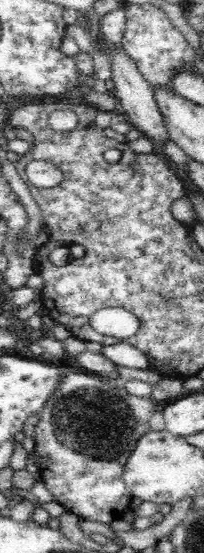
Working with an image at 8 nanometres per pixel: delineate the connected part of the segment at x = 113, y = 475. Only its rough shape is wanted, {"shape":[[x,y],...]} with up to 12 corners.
{"shape":[[67,367],[36,421],[38,480],[79,518],[125,519],[152,398]]}

